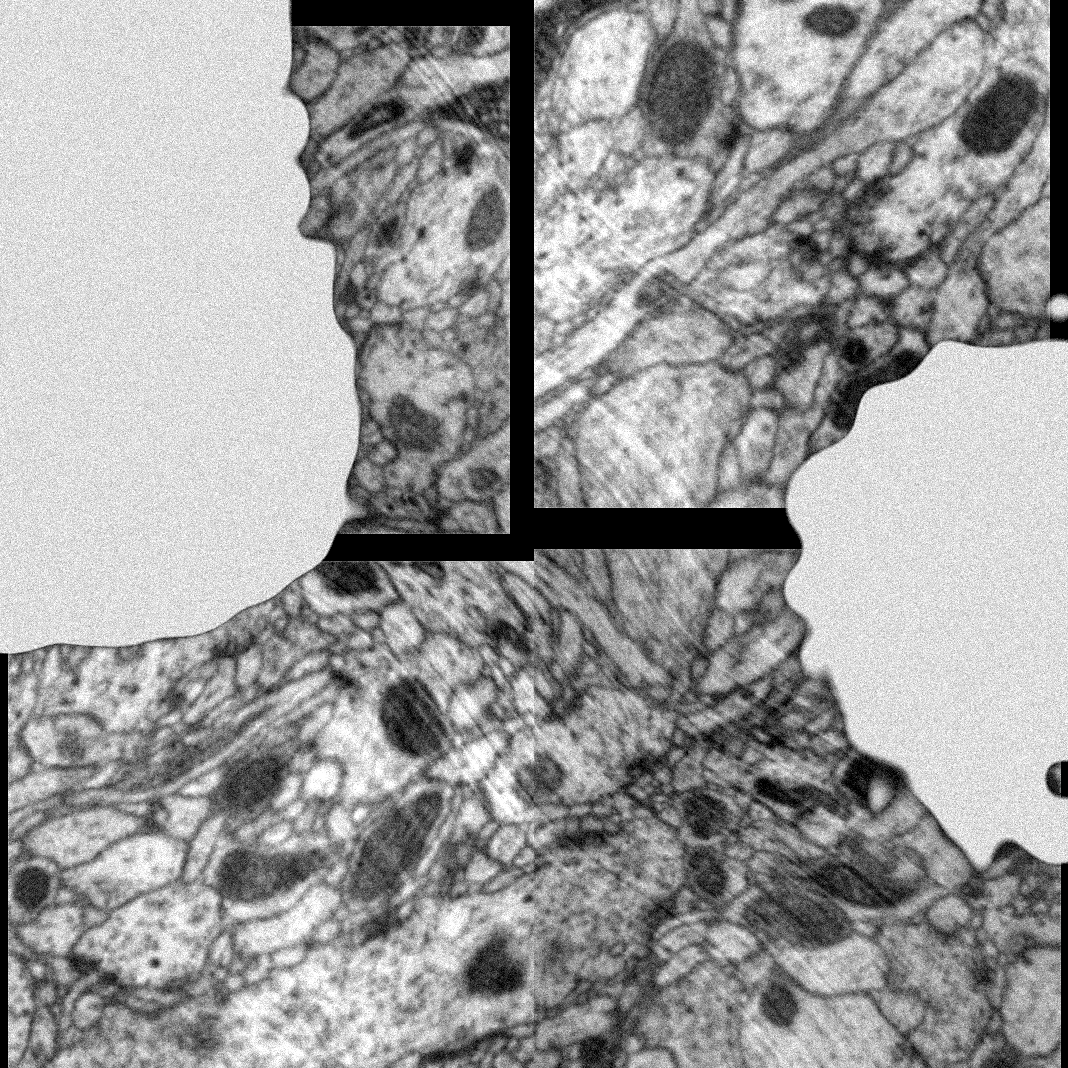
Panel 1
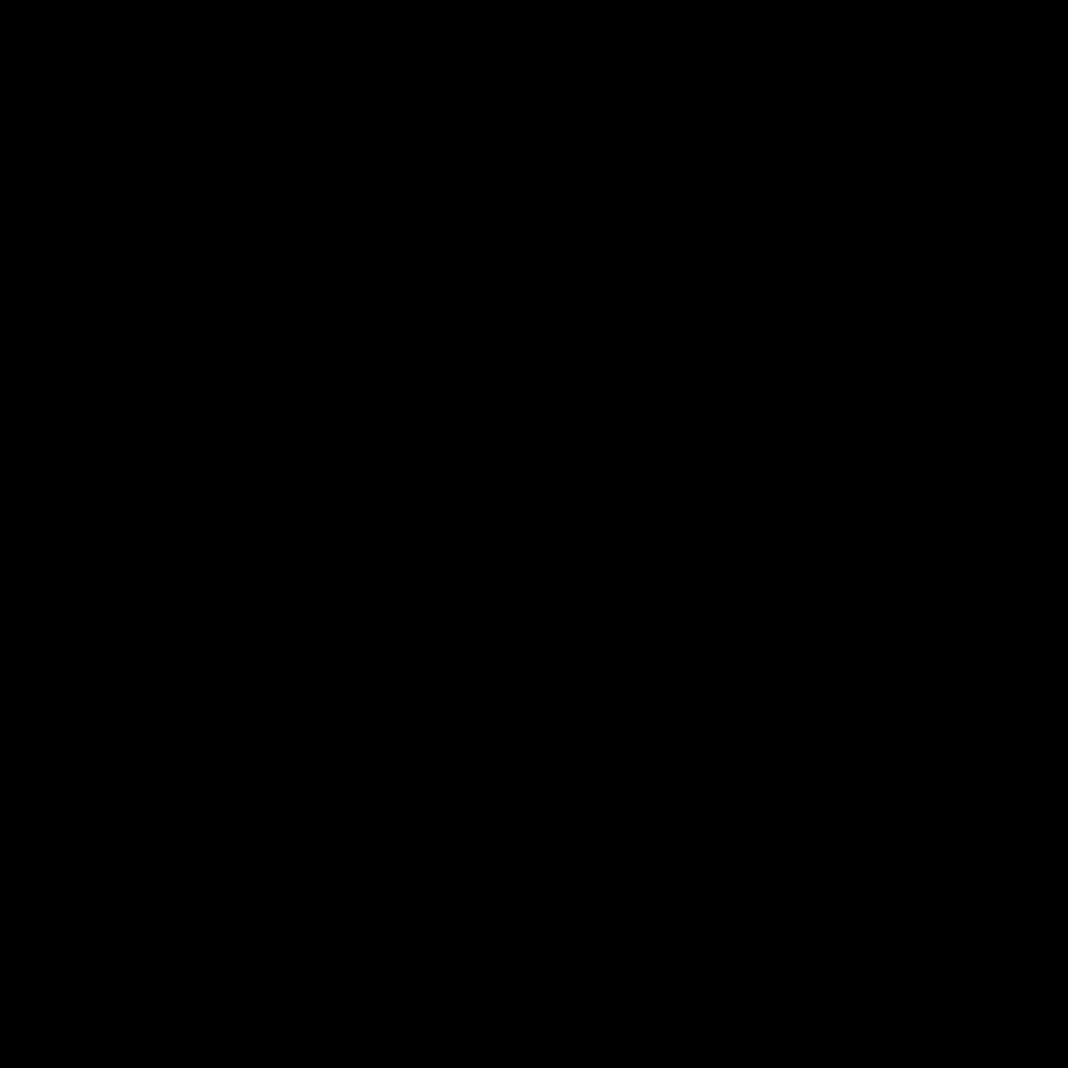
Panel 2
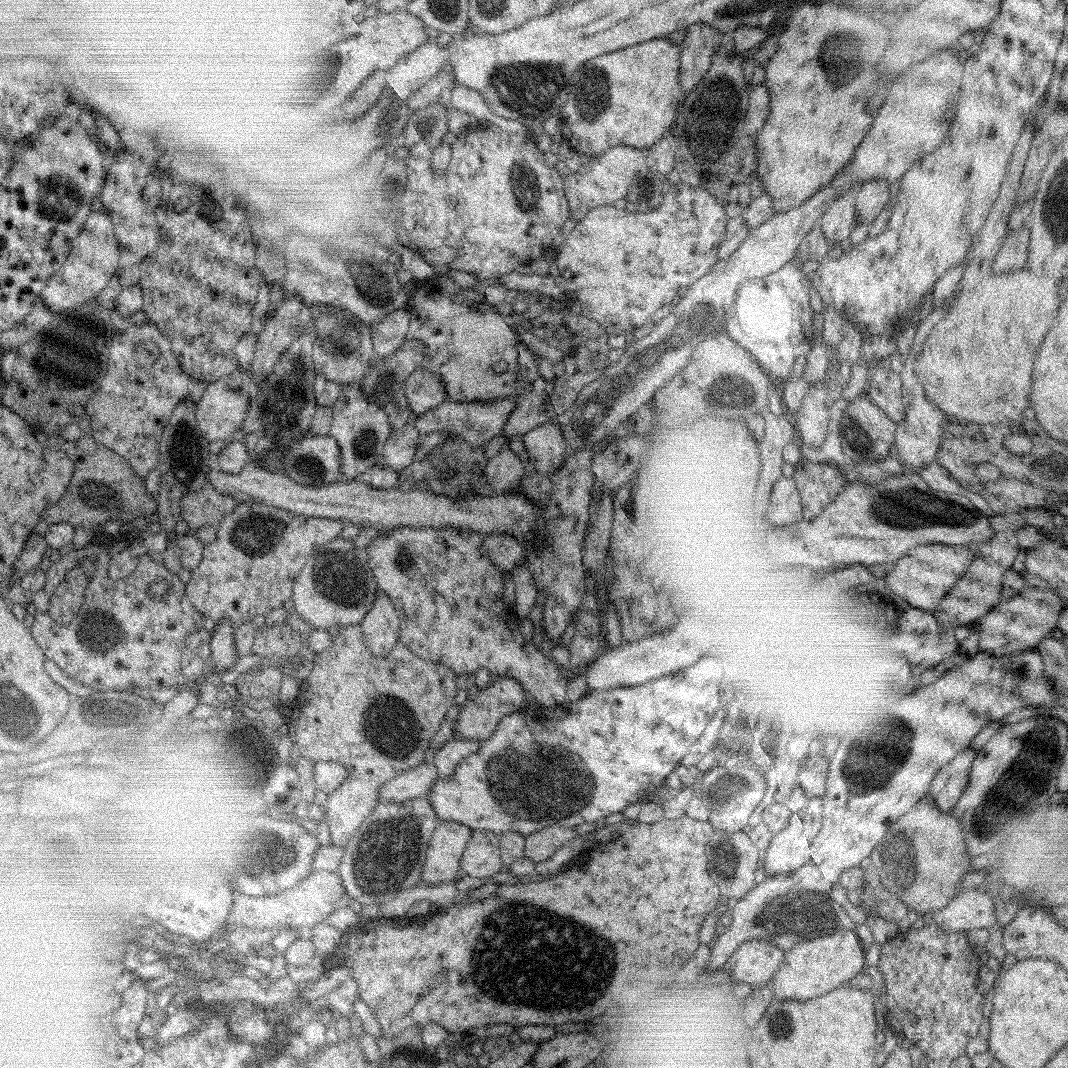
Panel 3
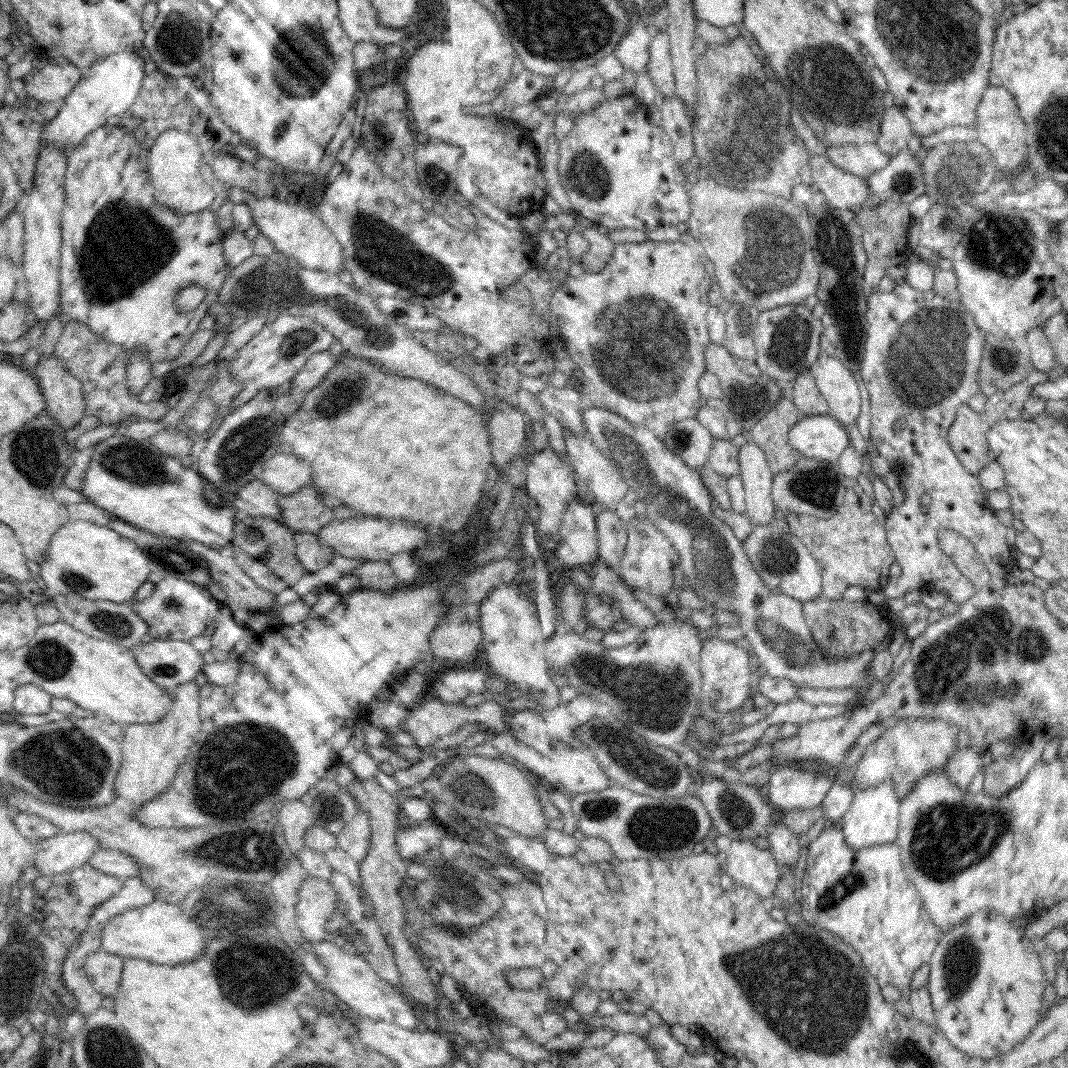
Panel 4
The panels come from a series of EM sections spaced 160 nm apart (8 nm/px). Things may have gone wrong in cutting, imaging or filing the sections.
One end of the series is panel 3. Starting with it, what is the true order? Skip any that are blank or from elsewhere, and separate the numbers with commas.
3, 1, 4

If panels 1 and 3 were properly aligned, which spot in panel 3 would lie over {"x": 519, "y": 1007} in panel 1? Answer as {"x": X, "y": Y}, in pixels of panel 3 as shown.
{"x": 534, "y": 1003}

